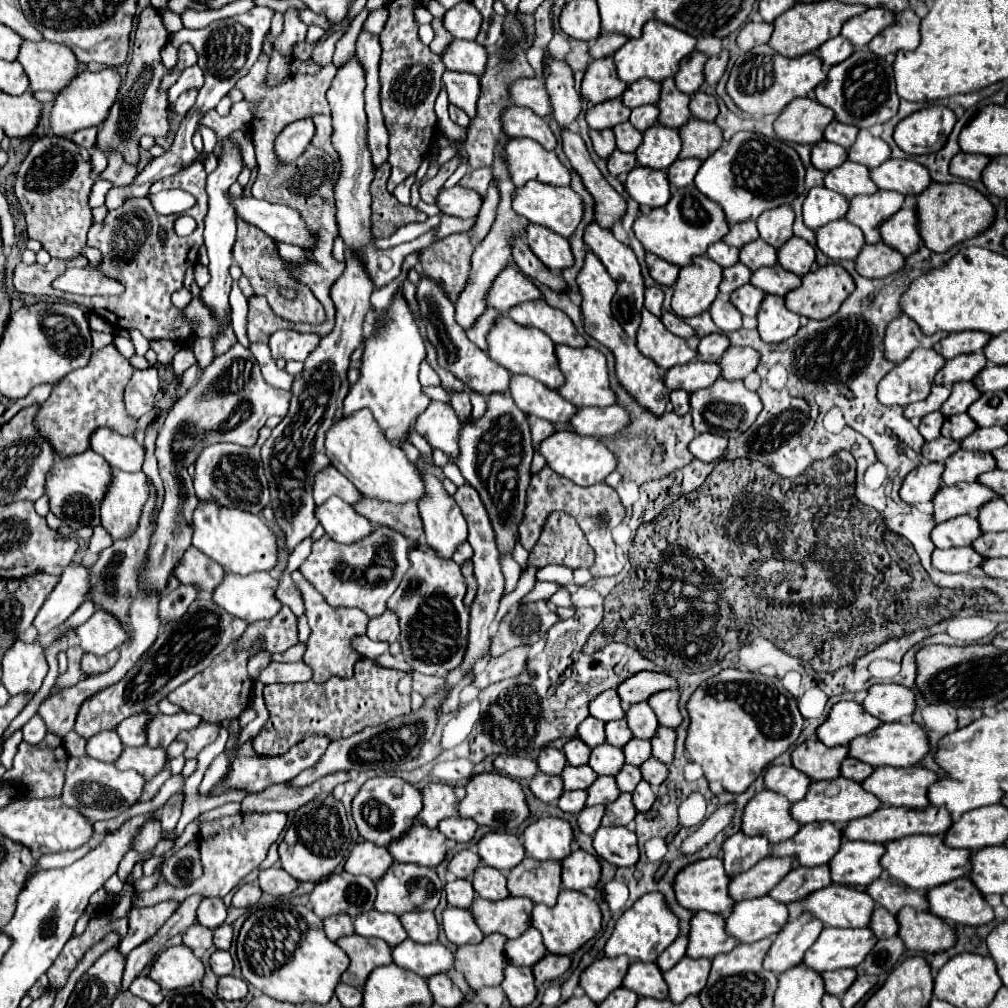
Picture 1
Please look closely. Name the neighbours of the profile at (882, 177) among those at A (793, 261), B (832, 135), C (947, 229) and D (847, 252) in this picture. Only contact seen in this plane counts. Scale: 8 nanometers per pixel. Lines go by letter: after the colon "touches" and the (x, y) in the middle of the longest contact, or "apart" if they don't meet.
A: apart
B: apart
C: touches (924, 189)
D: apart

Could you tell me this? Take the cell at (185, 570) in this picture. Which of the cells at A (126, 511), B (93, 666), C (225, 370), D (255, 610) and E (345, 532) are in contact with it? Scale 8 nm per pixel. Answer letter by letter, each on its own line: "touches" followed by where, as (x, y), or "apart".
A: apart
B: apart
C: touches (180, 559)
D: touches (220, 583)
E: apart

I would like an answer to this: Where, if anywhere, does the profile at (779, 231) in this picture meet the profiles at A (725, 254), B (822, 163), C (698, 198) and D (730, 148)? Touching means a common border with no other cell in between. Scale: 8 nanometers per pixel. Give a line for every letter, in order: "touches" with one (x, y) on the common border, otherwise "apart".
A: apart
B: apart
C: apart
D: touches (771, 208)

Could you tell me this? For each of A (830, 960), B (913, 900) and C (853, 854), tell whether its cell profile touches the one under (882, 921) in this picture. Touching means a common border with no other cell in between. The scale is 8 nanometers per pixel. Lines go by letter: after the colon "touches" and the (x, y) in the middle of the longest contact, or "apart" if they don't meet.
A: touches (873, 932)
B: touches (886, 909)
C: apart

